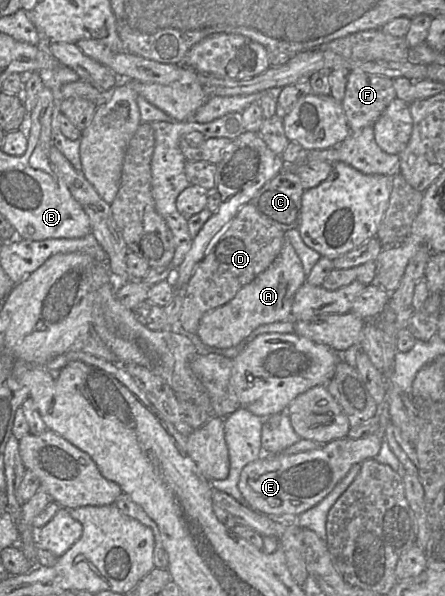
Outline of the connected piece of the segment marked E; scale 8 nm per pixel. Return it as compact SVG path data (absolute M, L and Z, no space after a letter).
M376 433L365 438L336 439L321 449L292 455L263 454L243 467L238 481L245 504L269 517L298 517L322 501L346 476L354 464L374 458L380 451L381 439Z

